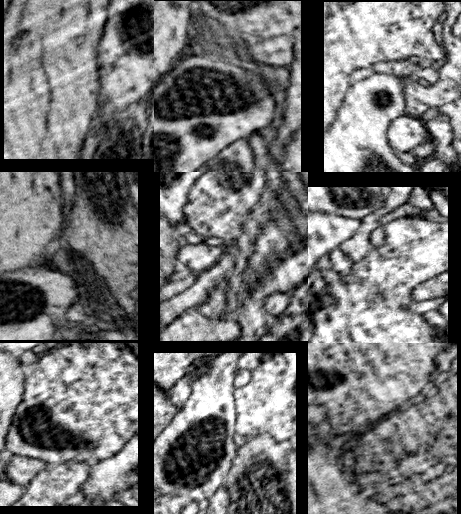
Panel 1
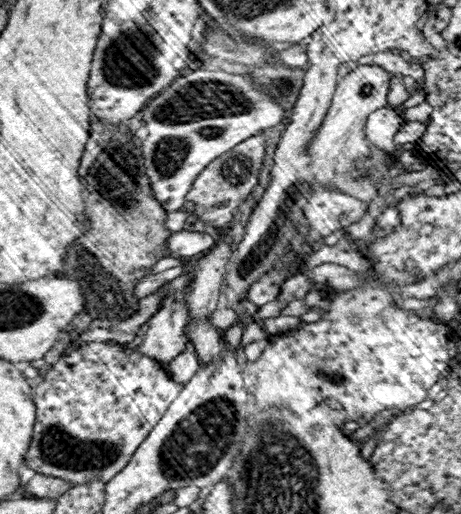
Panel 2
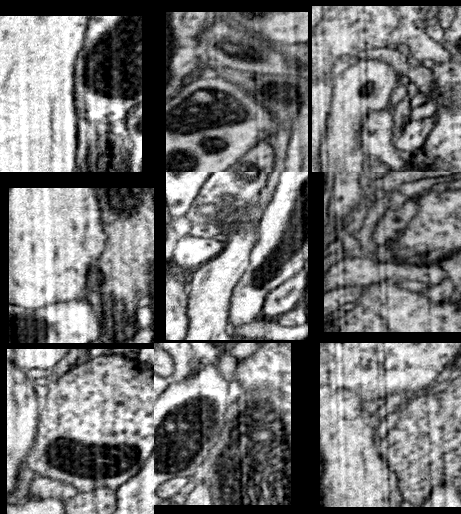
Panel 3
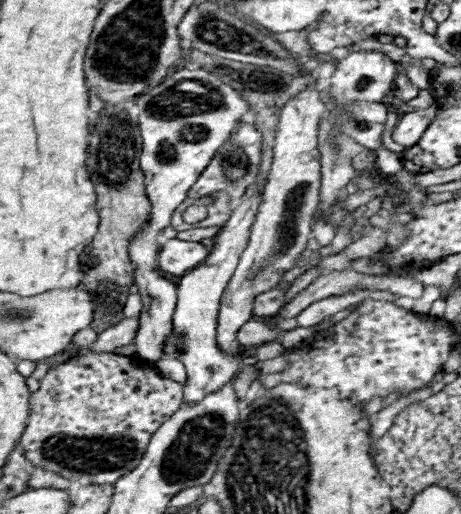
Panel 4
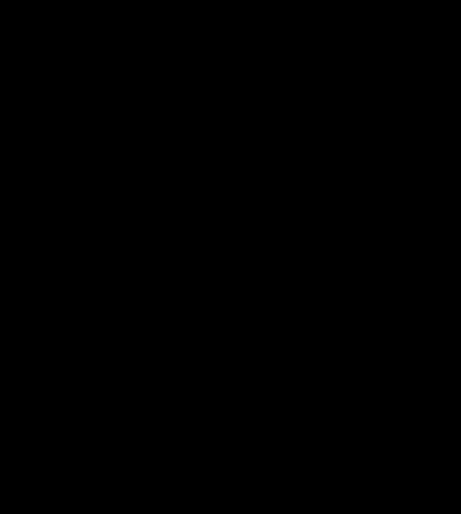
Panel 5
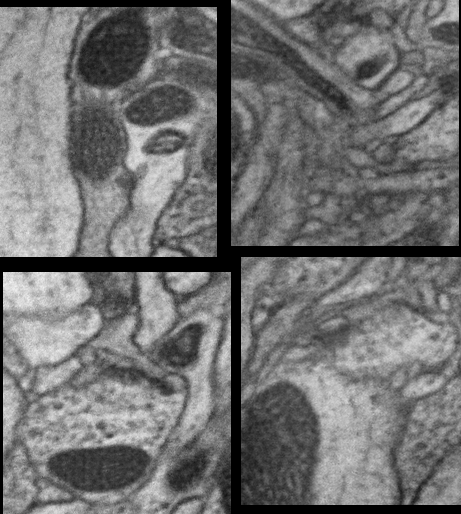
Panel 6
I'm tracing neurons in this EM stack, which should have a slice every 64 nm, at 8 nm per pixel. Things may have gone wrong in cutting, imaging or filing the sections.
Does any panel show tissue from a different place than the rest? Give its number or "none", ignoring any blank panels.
none

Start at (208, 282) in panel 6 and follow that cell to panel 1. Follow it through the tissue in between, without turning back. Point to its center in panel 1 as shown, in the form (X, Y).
(198, 257)

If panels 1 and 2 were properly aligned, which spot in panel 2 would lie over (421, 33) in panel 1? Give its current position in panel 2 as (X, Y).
(404, 28)

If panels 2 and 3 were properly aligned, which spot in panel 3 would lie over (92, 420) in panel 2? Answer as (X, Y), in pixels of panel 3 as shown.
(99, 427)

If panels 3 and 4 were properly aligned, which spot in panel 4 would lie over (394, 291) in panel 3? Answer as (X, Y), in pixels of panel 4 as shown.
(377, 302)

